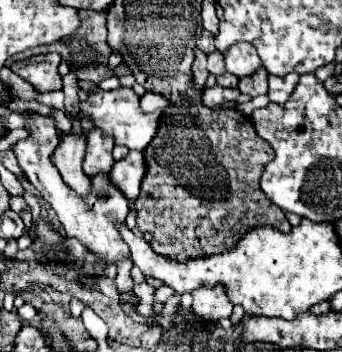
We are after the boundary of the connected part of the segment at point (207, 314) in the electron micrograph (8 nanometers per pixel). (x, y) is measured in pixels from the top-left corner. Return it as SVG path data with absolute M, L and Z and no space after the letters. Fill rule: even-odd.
M223 285L199 287L191 295L193 295L191 309L197 315L201 315L201 319L219 321L219 319L231 315L231 311L233 311L233 305L229 303L229 299L225 295L225 287Z

